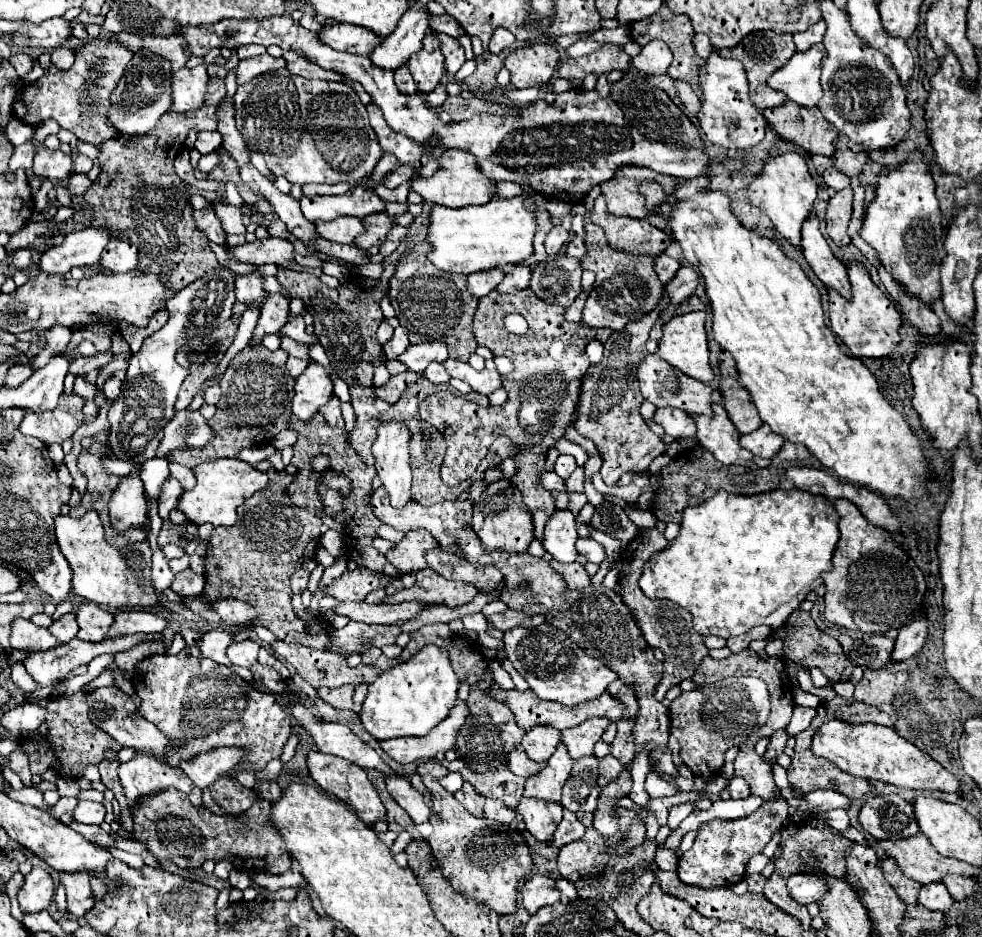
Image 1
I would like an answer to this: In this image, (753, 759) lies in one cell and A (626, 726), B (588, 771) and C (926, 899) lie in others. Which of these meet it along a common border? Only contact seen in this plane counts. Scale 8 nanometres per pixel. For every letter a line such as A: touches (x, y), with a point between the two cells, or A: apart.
A: apart
B: apart
C: apart

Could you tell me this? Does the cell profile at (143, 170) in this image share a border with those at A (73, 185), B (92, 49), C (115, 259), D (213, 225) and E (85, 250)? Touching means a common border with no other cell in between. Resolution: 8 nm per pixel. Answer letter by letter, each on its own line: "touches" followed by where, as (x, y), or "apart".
A: touches (86, 190)
B: touches (108, 140)
C: touches (132, 244)
D: touches (197, 226)
E: touches (106, 226)

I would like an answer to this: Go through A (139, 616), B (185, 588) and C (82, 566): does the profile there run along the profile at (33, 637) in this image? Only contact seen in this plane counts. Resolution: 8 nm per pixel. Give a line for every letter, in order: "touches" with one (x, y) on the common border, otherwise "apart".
A: apart
B: apart
C: apart

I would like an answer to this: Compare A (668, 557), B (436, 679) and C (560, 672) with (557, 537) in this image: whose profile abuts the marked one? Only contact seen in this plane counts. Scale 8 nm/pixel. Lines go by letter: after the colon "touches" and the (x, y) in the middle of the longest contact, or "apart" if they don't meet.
A: apart
B: apart
C: apart

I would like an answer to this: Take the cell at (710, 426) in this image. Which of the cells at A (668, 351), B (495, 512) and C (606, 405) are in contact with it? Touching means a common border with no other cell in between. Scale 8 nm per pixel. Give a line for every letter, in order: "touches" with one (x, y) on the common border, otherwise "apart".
A: apart
B: apart
C: apart

